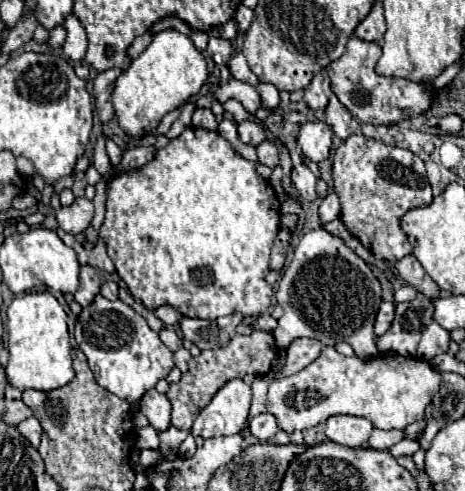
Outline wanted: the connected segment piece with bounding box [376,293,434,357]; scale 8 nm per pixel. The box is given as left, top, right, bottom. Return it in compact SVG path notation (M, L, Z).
M416 295L412 301L396 303L396 319L392 327L376 339L380 353L398 353L404 357L416 357L418 341L428 323L432 323L434 305L432 299Z

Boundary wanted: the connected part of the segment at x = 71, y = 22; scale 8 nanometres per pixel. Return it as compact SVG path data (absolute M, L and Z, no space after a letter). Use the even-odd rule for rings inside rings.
M70 13L70 15L66 15L62 27L66 29L66 41L62 45L64 55L70 61L82 61L86 47L88 47L88 37L86 37L84 25L80 23L80 19L74 13Z

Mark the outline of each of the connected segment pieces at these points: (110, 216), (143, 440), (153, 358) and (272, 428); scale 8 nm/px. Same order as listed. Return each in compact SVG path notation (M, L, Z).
M188 127L164 149L158 149L148 165L138 171L118 173L112 179L100 239L130 293L148 309L154 311L160 305L172 305L184 317L196 319L218 319L232 313L250 317L262 315L272 299L272 287L266 283L266 275L270 271L268 259L278 227L278 195L256 173L254 163L236 153L220 133Z
M148 425L144 429L138 429L136 437L138 437L136 445L140 449L158 449L158 433L156 433L156 429L152 425Z
M96 295L96 299L82 309L76 321L74 337L88 357L98 385L128 403L138 401L174 369L174 353L160 341L158 333L148 327L146 319L120 299L110 301Z
M260 413L260 415L250 419L248 429L258 441L268 441L268 439L272 439L276 435L278 423L276 423L276 417L272 413Z

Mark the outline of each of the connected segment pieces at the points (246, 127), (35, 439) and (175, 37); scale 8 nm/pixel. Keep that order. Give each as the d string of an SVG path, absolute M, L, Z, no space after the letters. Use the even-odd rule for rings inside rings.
M236 123L236 131L238 131L238 137L242 143L250 143L254 147L266 139L264 129L256 123Z
M28 417L24 419L22 423L16 425L16 429L20 431L20 435L24 439L30 441L32 447L38 447L40 445L40 437L42 437L42 427L40 427L40 421L36 417Z
M174 29L154 35L148 49L140 53L116 81L112 103L120 129L134 139L154 131L160 119L166 113L180 109L184 103L188 103L188 99L202 89L206 79L208 79L206 61L202 53L194 47L190 37Z

